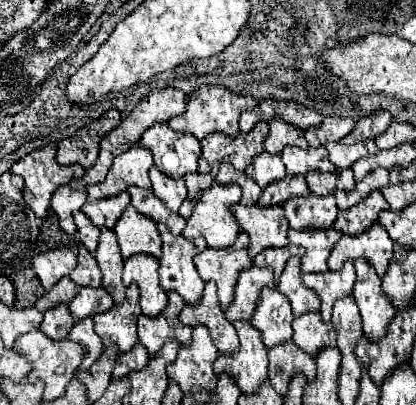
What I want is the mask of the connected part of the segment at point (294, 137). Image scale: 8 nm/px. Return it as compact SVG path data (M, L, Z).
M270 120L270 134L264 140L264 148L270 154L278 154L284 146L306 148L308 142L304 138L304 130L294 124L286 124L282 120Z

